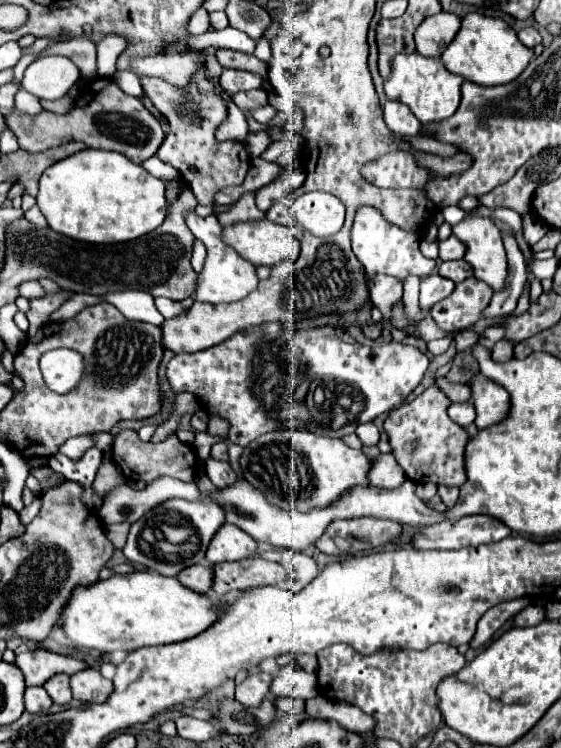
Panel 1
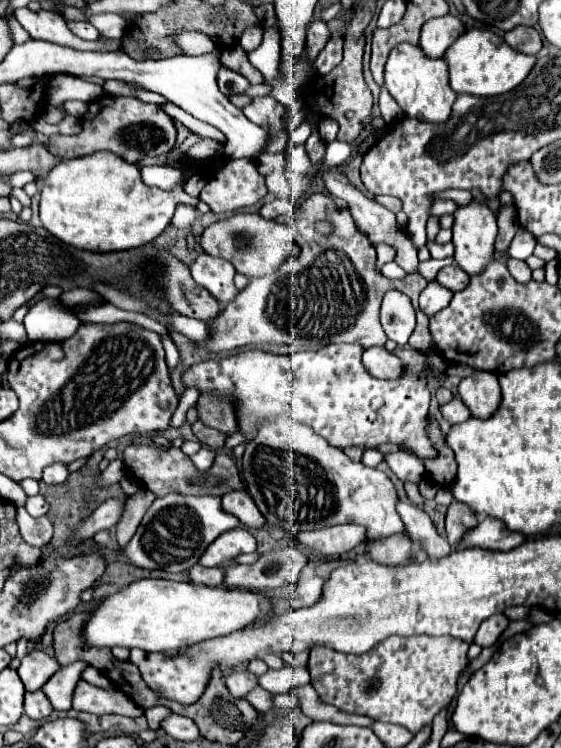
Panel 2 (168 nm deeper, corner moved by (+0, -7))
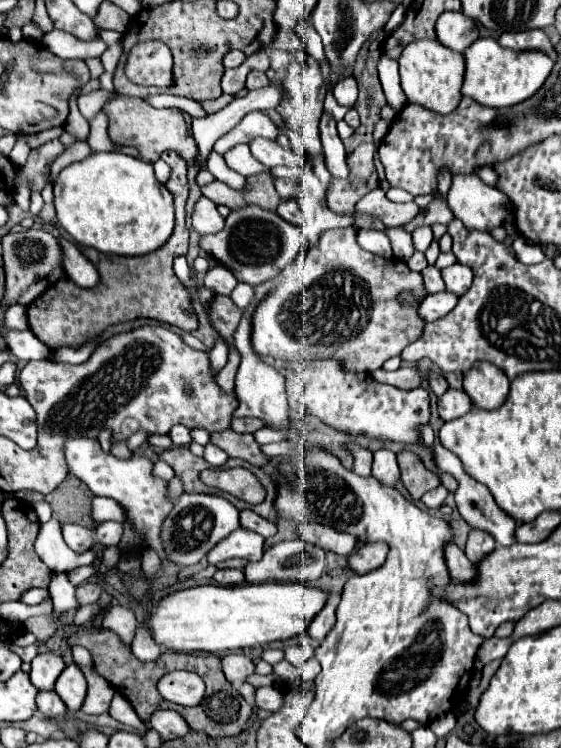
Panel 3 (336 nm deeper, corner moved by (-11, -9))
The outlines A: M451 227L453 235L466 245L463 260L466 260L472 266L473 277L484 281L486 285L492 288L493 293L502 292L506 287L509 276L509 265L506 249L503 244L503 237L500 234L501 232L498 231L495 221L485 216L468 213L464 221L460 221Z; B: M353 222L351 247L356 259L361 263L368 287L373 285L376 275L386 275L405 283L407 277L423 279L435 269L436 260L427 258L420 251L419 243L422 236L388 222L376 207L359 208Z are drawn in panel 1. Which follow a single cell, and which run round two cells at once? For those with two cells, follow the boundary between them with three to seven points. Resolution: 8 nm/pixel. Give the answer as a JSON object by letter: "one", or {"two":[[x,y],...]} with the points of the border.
{"A":"one","B":"one"}

